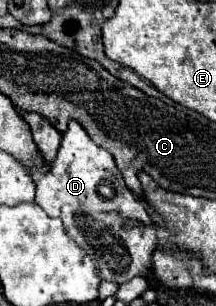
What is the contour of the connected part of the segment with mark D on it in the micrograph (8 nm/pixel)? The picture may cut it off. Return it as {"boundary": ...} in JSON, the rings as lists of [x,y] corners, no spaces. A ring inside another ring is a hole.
{"boundary":[[[70,120],[68,130],[62,134],[52,170],[36,180],[36,204],[46,210],[48,216],[64,222],[66,234],[94,260],[102,280],[122,284],[134,276],[150,274],[152,252],[158,238],[146,204],[128,190],[110,152],[96,146],[76,120]],[[124,218],[136,218],[142,226],[122,230]]]}

